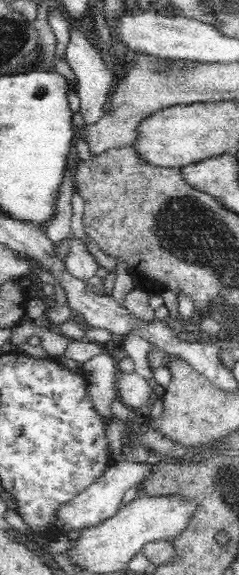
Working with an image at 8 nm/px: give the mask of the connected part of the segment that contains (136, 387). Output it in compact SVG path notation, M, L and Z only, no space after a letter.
M136 372L119 374L117 393L120 402L135 411L153 400L152 388L149 383Z

